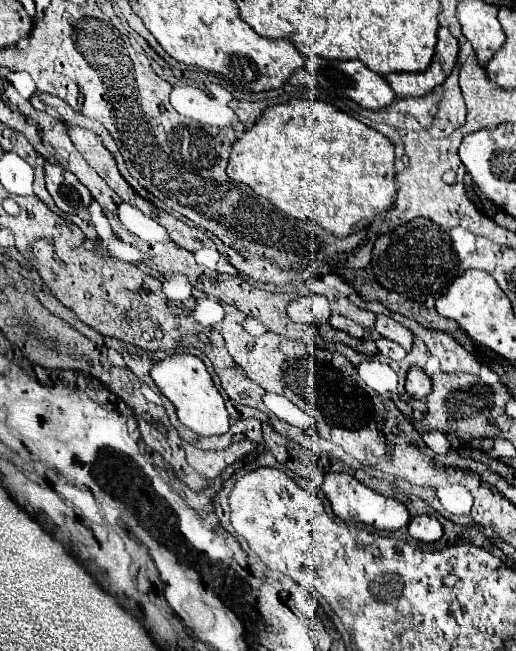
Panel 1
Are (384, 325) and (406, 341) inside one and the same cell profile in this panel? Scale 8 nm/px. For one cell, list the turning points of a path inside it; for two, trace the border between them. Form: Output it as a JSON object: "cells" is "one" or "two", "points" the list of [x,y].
{"cells":"one","points":[[391,332]]}

